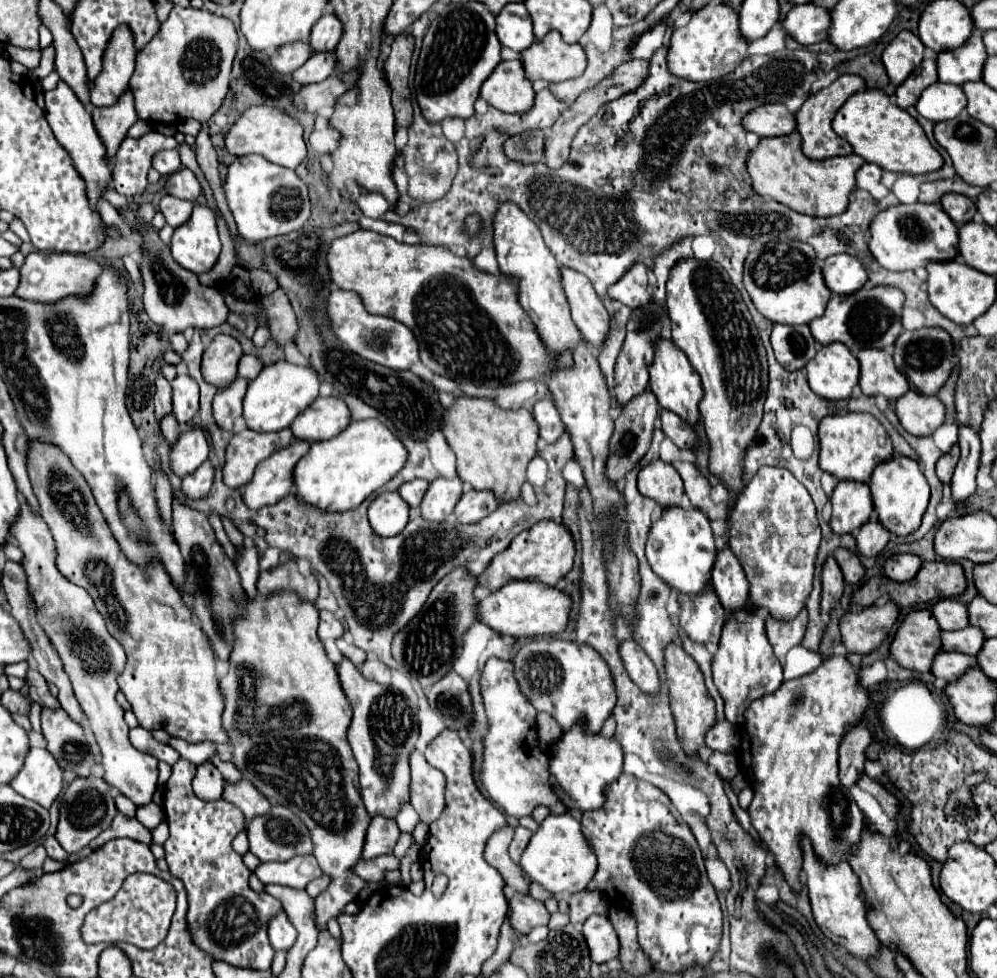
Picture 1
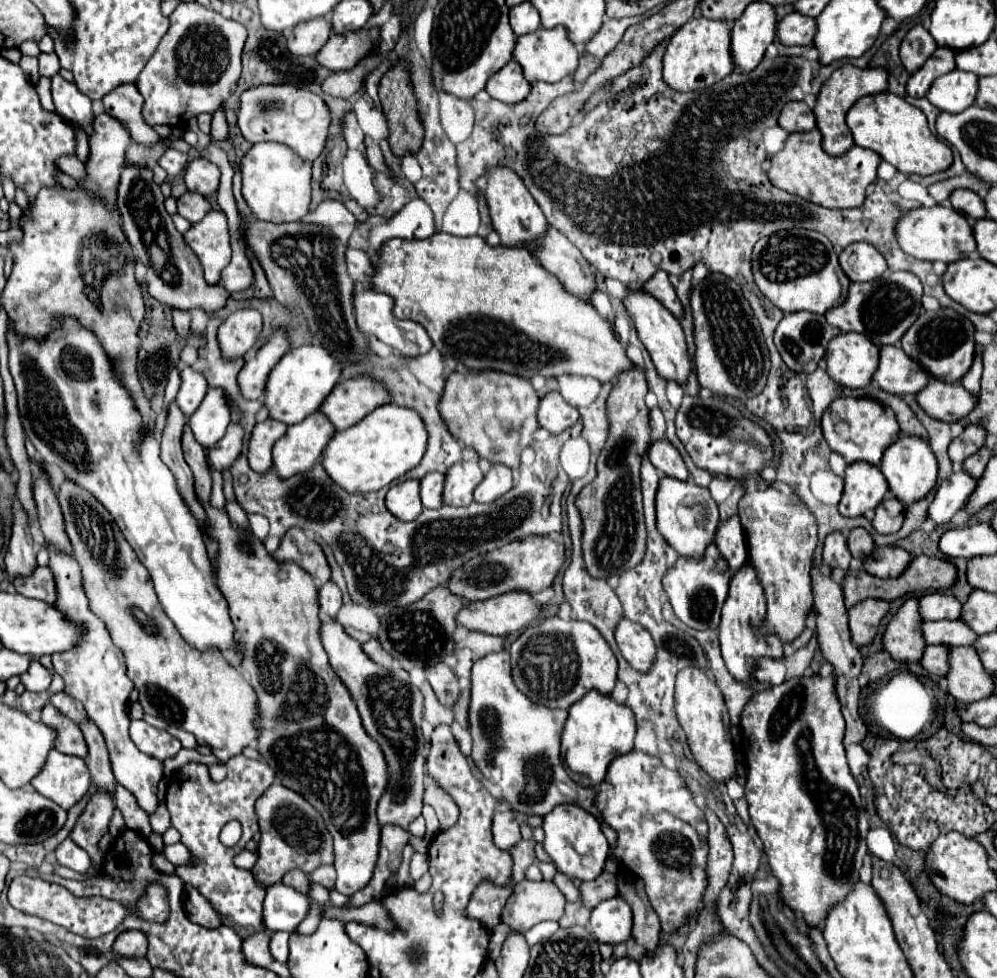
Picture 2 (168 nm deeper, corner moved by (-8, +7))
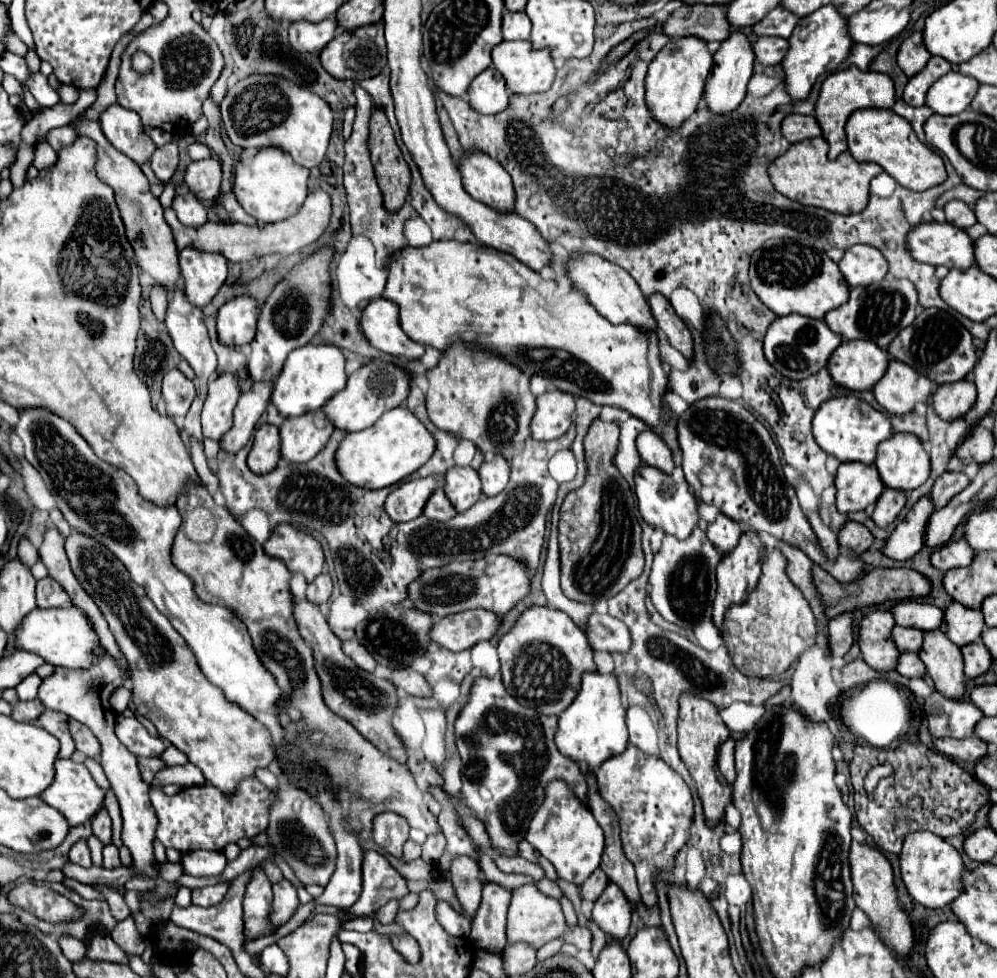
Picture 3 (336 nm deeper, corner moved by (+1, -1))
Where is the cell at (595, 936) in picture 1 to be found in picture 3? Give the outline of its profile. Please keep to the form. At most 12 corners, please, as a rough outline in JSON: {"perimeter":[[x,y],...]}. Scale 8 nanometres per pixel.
{"perimeter":[[615,884],[595,902],[591,922],[613,940],[629,934],[631,904]]}

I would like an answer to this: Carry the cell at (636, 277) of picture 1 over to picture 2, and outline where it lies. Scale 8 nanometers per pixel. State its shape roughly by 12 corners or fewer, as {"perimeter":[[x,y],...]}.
{"perimeter":[[666,272],[646,282],[644,290],[660,300],[678,320],[684,308]]}

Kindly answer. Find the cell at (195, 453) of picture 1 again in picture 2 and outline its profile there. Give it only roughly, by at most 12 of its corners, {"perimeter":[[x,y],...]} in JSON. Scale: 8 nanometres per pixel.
{"perimeter":[[210,388],[190,428],[204,448],[214,446],[230,424],[220,388]]}

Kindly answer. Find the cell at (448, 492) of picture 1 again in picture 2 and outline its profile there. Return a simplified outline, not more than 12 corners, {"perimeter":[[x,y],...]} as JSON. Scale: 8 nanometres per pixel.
{"perimeter":[[478,462],[446,472],[444,504],[468,506],[484,480]]}

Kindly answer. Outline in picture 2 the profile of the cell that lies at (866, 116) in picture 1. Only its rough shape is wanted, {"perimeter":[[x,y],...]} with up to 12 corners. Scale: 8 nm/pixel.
{"perimeter":[[892,92],[860,98],[846,122],[856,146],[902,174],[952,164],[922,110]]}

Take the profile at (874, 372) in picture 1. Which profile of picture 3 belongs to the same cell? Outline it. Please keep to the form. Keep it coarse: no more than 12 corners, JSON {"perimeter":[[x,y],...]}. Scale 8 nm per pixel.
{"perimeter":[[891,358],[873,386],[891,414],[927,402],[933,382]]}

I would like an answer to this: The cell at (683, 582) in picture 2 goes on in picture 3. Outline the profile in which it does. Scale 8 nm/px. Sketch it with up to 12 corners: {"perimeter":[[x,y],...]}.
{"perimeter":[[665,536],[649,596],[667,622],[709,622],[719,552]]}

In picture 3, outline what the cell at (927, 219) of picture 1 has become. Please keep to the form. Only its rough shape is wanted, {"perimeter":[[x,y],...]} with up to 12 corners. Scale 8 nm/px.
{"perimeter":[[923,222],[905,238],[917,262],[975,264],[973,240],[949,222]]}

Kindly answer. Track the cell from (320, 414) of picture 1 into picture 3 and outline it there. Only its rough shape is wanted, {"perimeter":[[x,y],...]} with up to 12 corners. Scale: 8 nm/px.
{"perimeter":[[373,360],[325,402],[335,428],[357,432],[397,408],[409,376]]}

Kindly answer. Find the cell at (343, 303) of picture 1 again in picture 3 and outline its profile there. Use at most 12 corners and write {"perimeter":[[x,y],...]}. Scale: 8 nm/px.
{"perimeter":[[377,298],[359,328],[385,354],[419,360],[425,348],[399,326],[399,308]]}

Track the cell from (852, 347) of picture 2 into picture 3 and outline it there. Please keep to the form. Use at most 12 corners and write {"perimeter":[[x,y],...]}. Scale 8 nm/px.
{"perimeter":[[843,340],[827,370],[847,390],[871,390],[889,354],[867,340]]}

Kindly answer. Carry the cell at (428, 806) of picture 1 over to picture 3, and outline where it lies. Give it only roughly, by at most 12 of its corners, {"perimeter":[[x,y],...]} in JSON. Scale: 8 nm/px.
{"perimeter":[[433,832],[423,842],[421,858],[435,864],[445,848],[443,832]]}

